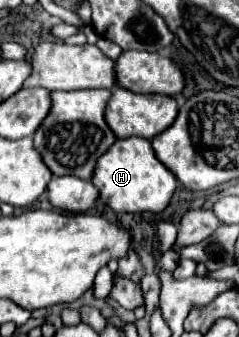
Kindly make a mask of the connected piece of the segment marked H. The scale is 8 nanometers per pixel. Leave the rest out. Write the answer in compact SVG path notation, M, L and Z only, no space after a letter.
M143 137L117 139L99 157L91 183L97 187L99 199L115 213L141 213L141 211L159 213L169 205L171 195L177 187L175 175L155 157L151 141Z

